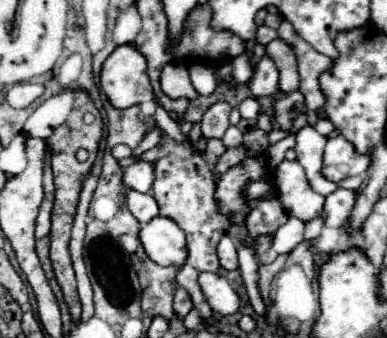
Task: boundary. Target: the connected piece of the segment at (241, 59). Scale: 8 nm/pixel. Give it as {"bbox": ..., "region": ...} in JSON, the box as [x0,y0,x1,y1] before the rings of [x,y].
{"bbox":[232,51,253,85],"region":[[[244,51],[242,55],[238,55],[232,59],[232,83],[234,83],[234,85],[248,83],[253,75],[252,53]]]}

